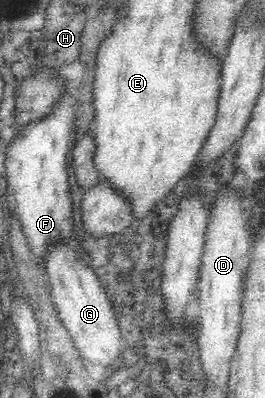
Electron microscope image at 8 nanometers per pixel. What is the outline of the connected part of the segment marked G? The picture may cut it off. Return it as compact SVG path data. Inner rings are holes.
M60 243L56 247L50 247L46 271L43 272L48 282L53 306L62 324L70 332L81 357L90 361L92 365L104 367L107 374L122 367L127 370L130 365L133 365L136 358L129 355L122 343L113 302L108 299L97 275L77 260L69 245Z

